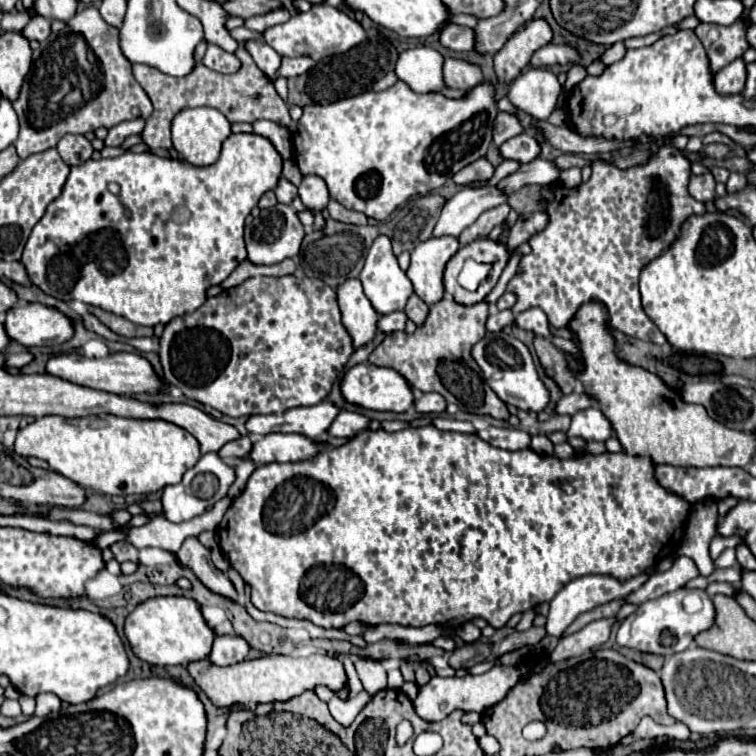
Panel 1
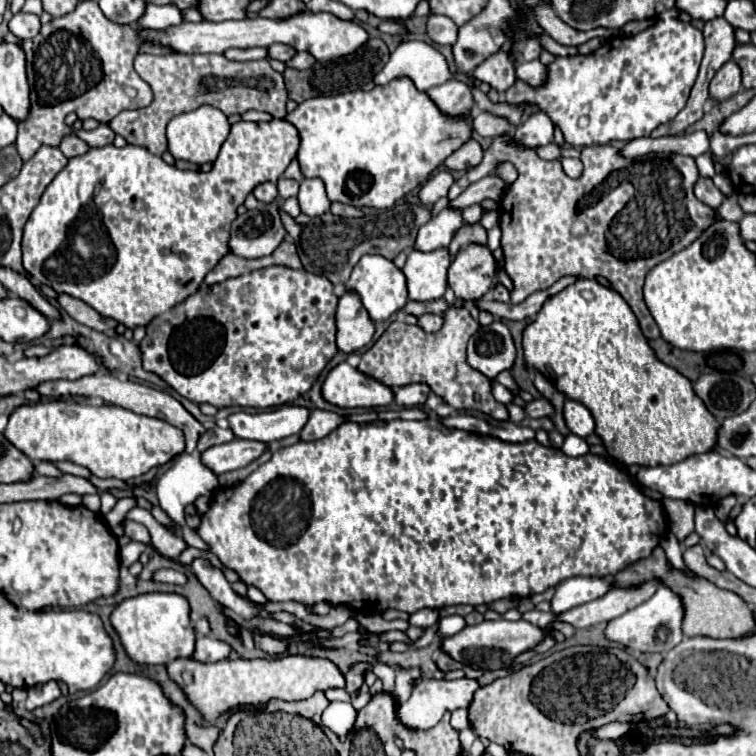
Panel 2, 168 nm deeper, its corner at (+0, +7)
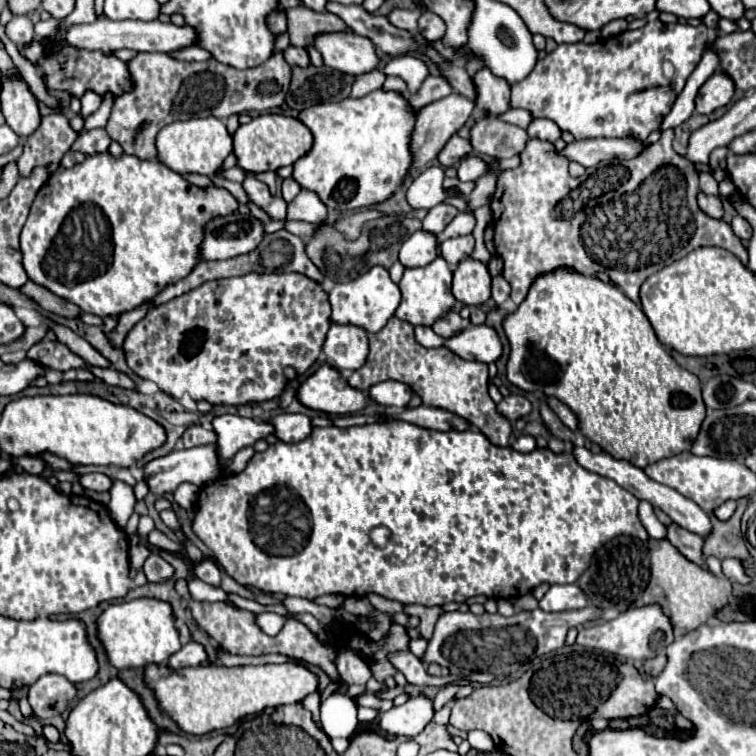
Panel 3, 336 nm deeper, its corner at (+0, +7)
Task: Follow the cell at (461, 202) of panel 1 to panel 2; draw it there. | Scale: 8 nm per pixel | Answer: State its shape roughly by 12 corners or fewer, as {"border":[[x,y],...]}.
{"border":[[445,208],[419,228],[413,248],[447,248],[463,226],[461,210]]}

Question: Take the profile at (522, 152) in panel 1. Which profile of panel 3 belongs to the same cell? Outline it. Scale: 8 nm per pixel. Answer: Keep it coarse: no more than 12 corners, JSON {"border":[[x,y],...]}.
{"border":[[533,120],[529,138],[557,142],[561,130],[553,120]]}

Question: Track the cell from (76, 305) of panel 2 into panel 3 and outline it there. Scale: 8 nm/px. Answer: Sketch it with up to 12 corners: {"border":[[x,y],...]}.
{"border":[[35,282],[21,288],[45,312],[79,318],[81,308]]}

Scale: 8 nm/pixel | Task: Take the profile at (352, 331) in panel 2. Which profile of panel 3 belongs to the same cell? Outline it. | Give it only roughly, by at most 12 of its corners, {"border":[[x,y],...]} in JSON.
{"border":[[333,324],[323,352],[339,370],[357,370],[369,336],[359,326]]}

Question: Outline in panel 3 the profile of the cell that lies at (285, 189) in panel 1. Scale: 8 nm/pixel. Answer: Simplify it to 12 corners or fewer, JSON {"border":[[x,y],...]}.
{"border":[[293,178],[283,180],[283,198],[287,202],[299,194]]}

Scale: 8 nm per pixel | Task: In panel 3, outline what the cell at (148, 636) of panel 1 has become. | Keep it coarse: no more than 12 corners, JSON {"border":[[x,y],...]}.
{"border":[[169,602],[111,604],[97,620],[115,668],[181,650]]}

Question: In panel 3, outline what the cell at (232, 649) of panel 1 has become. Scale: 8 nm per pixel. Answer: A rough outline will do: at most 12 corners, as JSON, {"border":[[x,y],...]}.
{"border":[[189,642],[175,652],[171,668],[199,666],[207,652],[199,642]]}

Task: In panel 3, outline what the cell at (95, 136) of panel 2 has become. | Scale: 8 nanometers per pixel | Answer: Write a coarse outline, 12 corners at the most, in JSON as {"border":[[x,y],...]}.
{"border":[[103,128],[79,134],[71,148],[91,156],[111,144]]}

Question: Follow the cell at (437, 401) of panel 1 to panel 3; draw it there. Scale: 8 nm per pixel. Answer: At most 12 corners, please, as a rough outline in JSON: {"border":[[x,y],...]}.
{"border":[[393,380],[375,384],[371,398],[381,406],[407,408],[413,390]]}

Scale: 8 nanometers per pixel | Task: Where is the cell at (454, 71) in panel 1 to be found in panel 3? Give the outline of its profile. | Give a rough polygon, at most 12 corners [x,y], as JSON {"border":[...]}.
{"border":[[455,94],[417,112],[413,166],[435,160],[475,102]]}

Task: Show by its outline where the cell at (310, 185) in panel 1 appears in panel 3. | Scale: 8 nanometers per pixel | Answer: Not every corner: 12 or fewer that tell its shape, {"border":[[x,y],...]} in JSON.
{"border":[[303,188],[287,208],[287,220],[319,224],[327,206]]}

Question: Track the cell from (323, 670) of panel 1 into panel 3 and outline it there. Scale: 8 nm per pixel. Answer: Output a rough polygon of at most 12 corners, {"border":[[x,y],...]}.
{"border":[[293,662],[145,668],[161,708],[195,736],[301,702]]}

